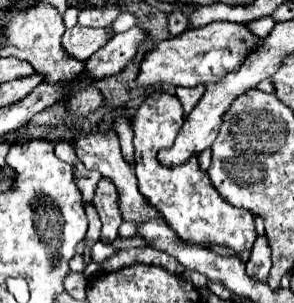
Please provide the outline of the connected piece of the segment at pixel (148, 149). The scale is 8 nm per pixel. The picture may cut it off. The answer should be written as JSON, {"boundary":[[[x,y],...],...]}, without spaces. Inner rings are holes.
{"boundary":[[[150,93],[144,103],[132,113],[132,129],[134,129],[134,171],[138,177],[140,193],[146,201],[156,207],[156,211],[166,219],[166,223],[176,231],[176,235],[190,243],[204,243],[206,239],[214,239],[214,243],[228,245],[236,253],[250,251],[252,243],[256,241],[254,229],[254,215],[246,209],[236,209],[216,193],[208,175],[200,171],[198,161],[192,159],[180,167],[162,167],[156,159],[160,149],[172,147],[180,125],[184,123],[184,111],[176,95],[168,93]]]}

